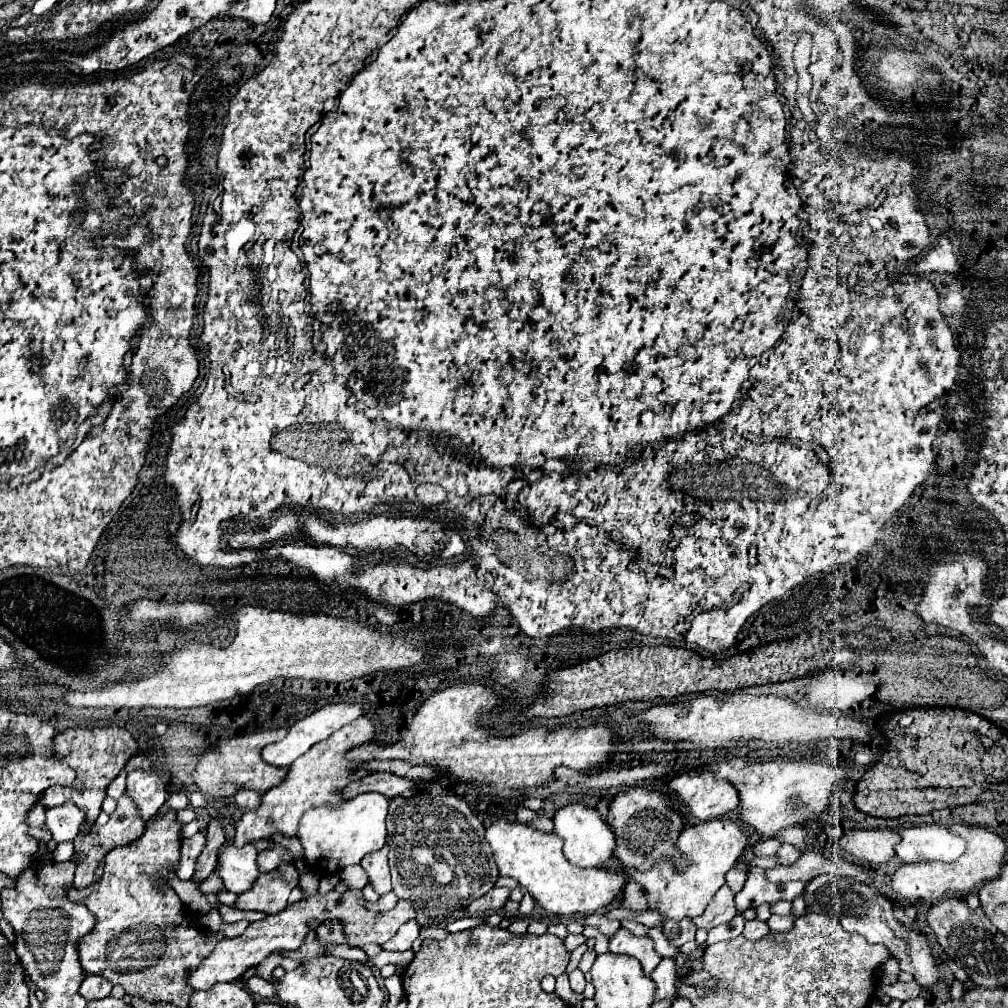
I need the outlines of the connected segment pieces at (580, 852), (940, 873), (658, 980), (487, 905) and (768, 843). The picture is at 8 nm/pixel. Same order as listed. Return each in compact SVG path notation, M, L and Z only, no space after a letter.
M567 804L555 812L553 824L555 824L553 832L561 836L565 842L563 854L571 864L579 868L593 868L593 866L601 866L611 858L611 852L615 848L615 838L595 808L589 808L585 804Z
M955 822L953 826L949 826L949 830L967 840L965 854L951 864L931 860L931 862L923 862L923 864L901 866L893 876L895 892L899 892L907 900L917 900L917 898L919 900L939 900L947 894L967 894L967 892L975 890L977 886L981 886L983 882L999 876L1001 866L1003 866L1005 848L1007 848L1005 840L999 834L995 834L983 826L969 826L963 822Z
M663 958L661 964L651 974L653 982L657 984L657 1000L671 998L677 992L677 972L675 972L675 960Z
M491 888L491 892L487 892L485 896L481 896L479 900L469 904L469 912L471 914L485 914L485 912L493 912L497 908L503 908L505 900L509 898L509 888Z
M771 838L771 840L761 840L759 844L755 844L755 854L757 856L773 856L777 854L777 850L783 846L783 840L779 838Z

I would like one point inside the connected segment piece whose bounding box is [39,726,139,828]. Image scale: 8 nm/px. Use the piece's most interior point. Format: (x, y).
(98, 755)

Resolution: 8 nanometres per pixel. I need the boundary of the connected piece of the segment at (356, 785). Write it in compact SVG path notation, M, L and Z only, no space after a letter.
M373 772L369 776L365 776L363 780L357 780L357 782L351 782L345 790L343 790L343 796L345 798L353 798L357 794L363 794L363 792L379 792L387 798L393 798L397 794L405 794L407 790L413 790L415 788L415 782L413 780L403 780L401 776L391 776L389 772Z

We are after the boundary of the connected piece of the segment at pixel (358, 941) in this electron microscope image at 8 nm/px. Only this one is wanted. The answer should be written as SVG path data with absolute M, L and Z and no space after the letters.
M331 890L327 894L315 892L313 896L287 906L283 912L279 912L275 916L267 916L265 920L251 922L249 928L239 938L221 940L215 946L215 950L209 954L209 958L205 958L199 964L199 968L189 976L187 984L193 986L193 990L207 990L215 982L233 982L233 980L239 980L247 968L263 962L271 952L297 950L311 930L309 920L317 920L317 922L325 922L331 918L339 920L343 926L347 944L361 948L365 944L379 944L379 946L385 944L387 940L391 940L395 936L395 932L399 930L401 924L415 918L415 906L411 904L411 900L399 900L395 904L395 908L387 910L387 912L371 912L365 908L365 904L367 902L365 902L365 898L359 896L359 890L347 890L347 892Z

